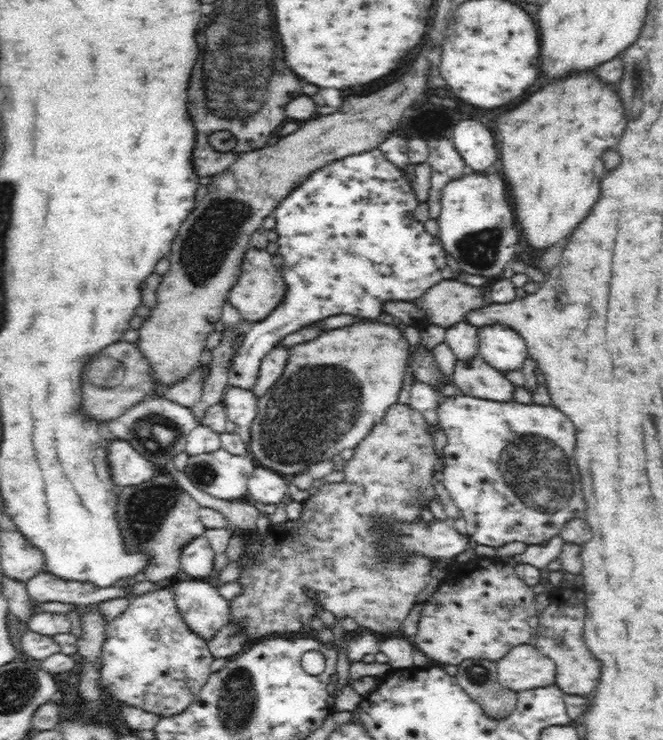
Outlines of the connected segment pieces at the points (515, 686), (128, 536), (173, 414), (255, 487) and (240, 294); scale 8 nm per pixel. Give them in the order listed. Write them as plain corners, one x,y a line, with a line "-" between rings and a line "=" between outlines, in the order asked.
523,642
515,648
510,649
506,656
495,661
497,666
497,680
504,687
513,691
523,691
528,689
540,688
555,684
557,666
551,658
544,656
528,642
=
154,476
136,486
119,488
117,515
124,546
151,556
153,566
144,570
147,582
158,583
174,577
179,570
180,552
192,539
204,535
206,530
199,519
201,506
170,476
=
155,395
130,407
122,416
106,424
114,439
129,442
136,452
160,468
176,454
186,450
188,435
199,425
191,408
180,406
164,396
=
256,466
247,482
247,497
264,504
277,504
288,494
288,478
272,469
=
249,247
244,252
242,264
240,264
240,276
236,284
228,293
228,300
232,306
248,322
263,321
284,298
286,285
281,269
276,267
276,262
272,262
273,255
264,249

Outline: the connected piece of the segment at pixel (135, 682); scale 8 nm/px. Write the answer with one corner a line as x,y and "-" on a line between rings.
165,587
135,597
120,616
107,623
105,642
101,649
99,682
106,690
106,698
118,706
140,708
160,717
170,717
187,710
195,696
213,673
210,664
216,658
208,649
208,641
192,633
176,609
174,588

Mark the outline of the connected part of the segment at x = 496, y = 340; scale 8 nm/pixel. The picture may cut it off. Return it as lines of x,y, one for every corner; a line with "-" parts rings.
502,324
477,327
479,356
500,372
521,371
527,358
525,340
516,330

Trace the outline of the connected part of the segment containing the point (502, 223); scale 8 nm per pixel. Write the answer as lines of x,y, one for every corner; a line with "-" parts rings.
467,171
441,190
441,211
437,222
442,246
460,264
463,272
494,281
518,252
521,232
512,212
506,182
498,174

